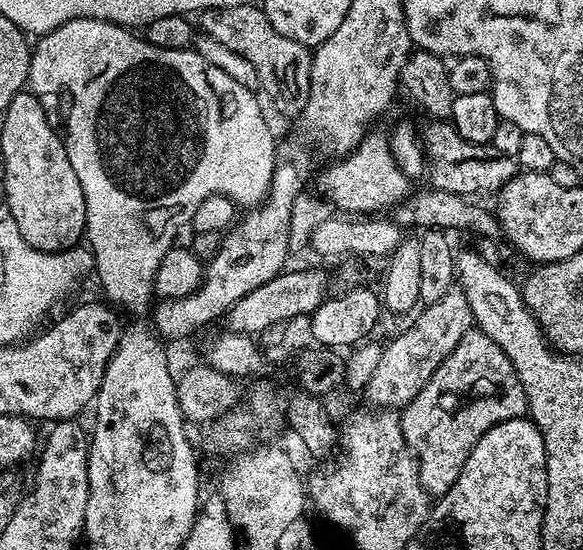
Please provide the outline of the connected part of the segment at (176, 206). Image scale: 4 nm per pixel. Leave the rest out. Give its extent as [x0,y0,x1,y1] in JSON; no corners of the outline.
[27,17,279,313]

